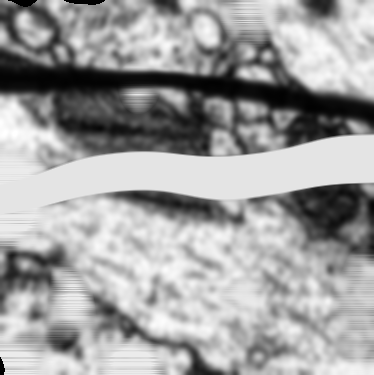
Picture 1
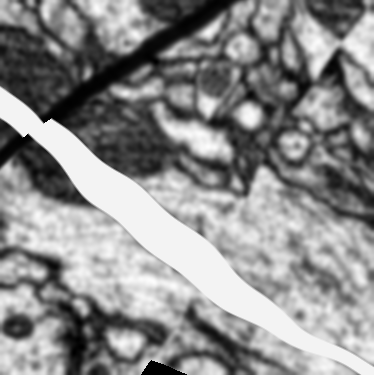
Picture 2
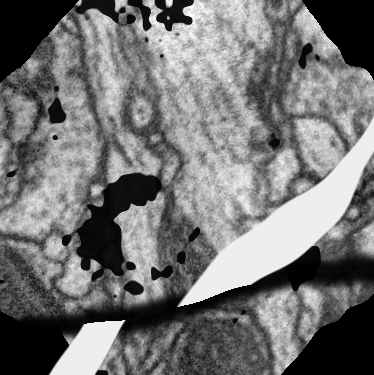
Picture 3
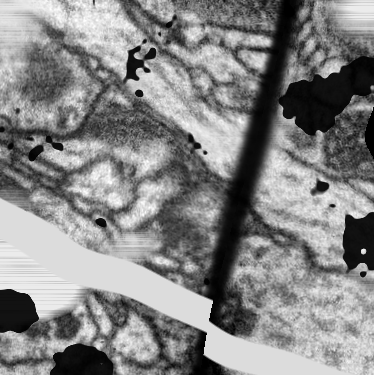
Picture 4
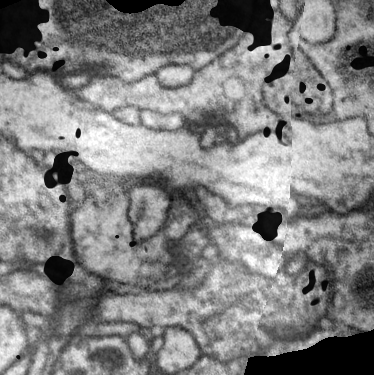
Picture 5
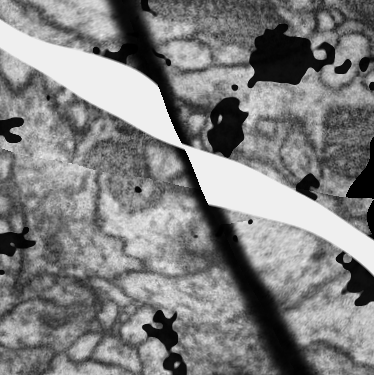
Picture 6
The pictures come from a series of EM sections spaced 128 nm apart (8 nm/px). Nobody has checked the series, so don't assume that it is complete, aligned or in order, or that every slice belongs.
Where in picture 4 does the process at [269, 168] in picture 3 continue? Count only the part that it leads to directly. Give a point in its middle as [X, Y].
[159, 262]

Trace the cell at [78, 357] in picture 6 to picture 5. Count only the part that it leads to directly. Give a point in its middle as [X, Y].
[138, 343]

